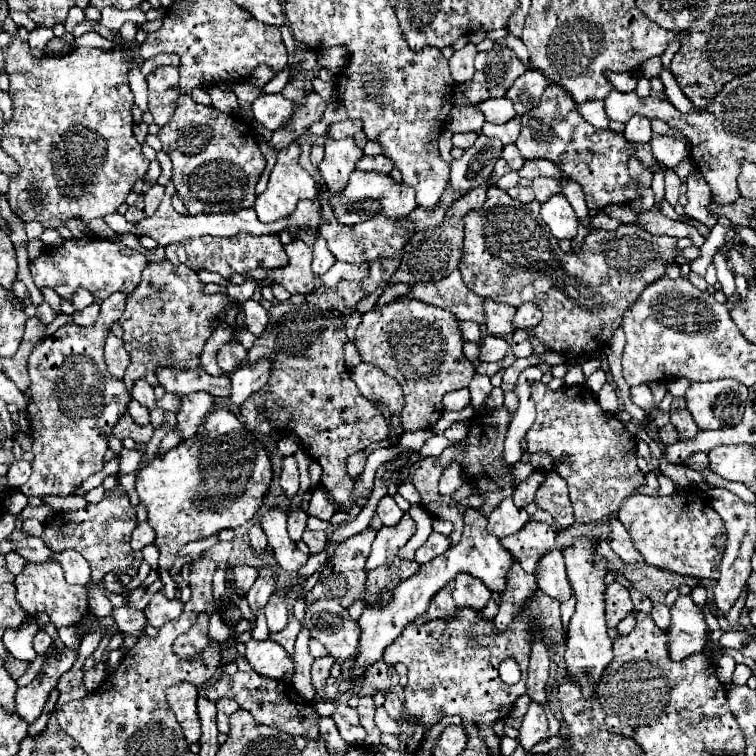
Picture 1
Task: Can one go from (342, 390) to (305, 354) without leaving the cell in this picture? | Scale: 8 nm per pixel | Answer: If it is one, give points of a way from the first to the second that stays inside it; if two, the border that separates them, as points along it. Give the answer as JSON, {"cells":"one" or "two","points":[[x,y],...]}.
{"cells":"one","points":[[333,365]]}

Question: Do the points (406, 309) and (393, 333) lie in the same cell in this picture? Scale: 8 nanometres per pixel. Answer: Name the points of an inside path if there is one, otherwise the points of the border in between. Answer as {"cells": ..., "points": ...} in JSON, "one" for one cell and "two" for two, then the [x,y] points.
{"cells":"one","points":[[405,325]]}

